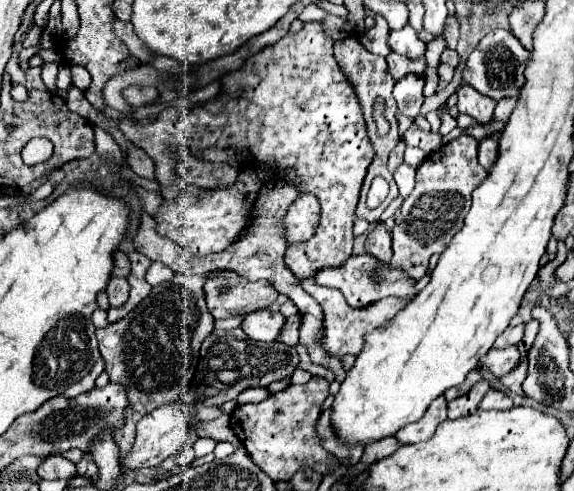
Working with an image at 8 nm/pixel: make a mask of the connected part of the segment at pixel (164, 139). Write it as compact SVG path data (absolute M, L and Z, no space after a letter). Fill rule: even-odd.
M321 21L305 23L301 31L287 33L275 45L269 45L251 59L247 59L241 69L223 75L219 93L213 99L205 101L203 105L193 107L183 119L179 107L165 107L153 123L139 125L128 119L116 121L127 139L149 153L149 157L155 162L156 179L163 185L165 185L165 175L173 171L175 164L171 149L181 146L182 143L188 143L194 155L207 148L231 148L237 153L247 151L249 161L253 159L255 165L273 163L275 165L273 171L285 175L285 179L297 187L299 195L303 193L315 195L321 205L319 225L315 235L309 241L287 245L285 251L285 263L295 277L299 279L313 277L319 267L337 267L339 263L345 263L345 259L351 255L355 239L353 219L359 201L359 191L375 151L367 137L367 127L353 85L339 69L333 57L333 39L325 33ZM299 165L305 165L305 173L299 169Z

